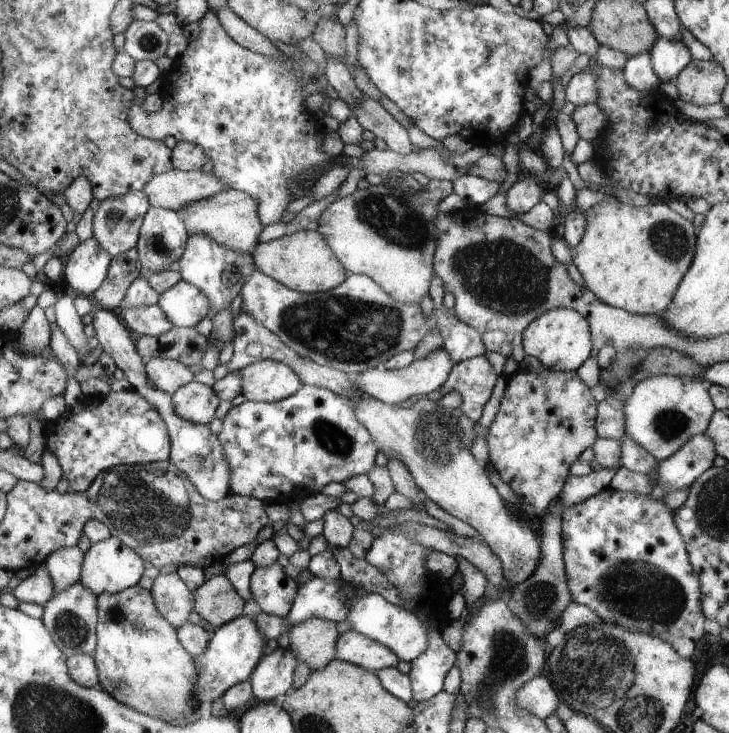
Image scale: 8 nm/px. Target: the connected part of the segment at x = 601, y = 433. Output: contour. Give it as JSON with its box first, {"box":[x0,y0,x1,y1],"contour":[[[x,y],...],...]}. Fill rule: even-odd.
{"box":[595,399,625,440],"contour":[[[605,399],[597,405],[595,430],[599,438],[622,440],[625,436],[625,417],[622,406]]]}

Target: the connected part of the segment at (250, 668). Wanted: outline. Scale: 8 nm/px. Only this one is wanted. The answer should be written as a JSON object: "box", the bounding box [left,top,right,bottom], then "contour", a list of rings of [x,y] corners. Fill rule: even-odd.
{"box":[194,615,268,704],"contour":[[[242,615],[212,632],[205,651],[194,659],[196,670],[198,670],[196,694],[197,698],[200,699],[200,704],[213,703],[224,695],[226,690],[248,681],[265,656],[264,648],[267,641],[268,639],[260,630],[257,620],[250,615]]]}

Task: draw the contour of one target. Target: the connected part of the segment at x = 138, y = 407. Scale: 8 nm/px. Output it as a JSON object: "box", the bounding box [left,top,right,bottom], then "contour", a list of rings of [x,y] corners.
{"box":[44,388,171,493],"contour":[[[132,388],[122,392],[110,391],[109,394],[100,396],[83,396],[81,408],[77,413],[66,411],[55,422],[45,422],[44,448],[50,450],[57,459],[61,467],[61,478],[68,481],[68,492],[80,493],[89,490],[89,486],[93,485],[102,473],[119,465],[146,465],[169,460],[171,440],[165,420],[150,400]]]}

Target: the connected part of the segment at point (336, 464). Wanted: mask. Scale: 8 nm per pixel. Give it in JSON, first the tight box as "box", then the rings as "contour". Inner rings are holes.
{"box":[217,384,380,503],"contour":[[[304,384],[295,394],[272,403],[245,401],[233,407],[217,438],[230,466],[230,493],[256,498],[262,503],[301,503],[306,496],[321,493],[331,482],[346,483],[350,478],[368,475],[376,467],[380,447],[358,416],[353,404],[329,389]]]}

